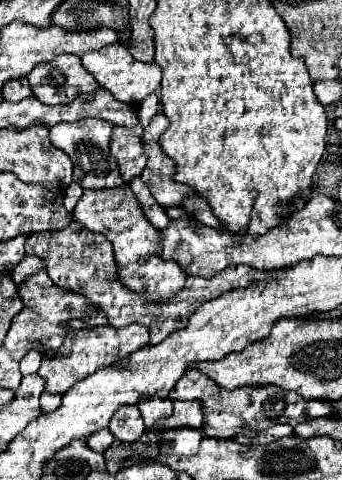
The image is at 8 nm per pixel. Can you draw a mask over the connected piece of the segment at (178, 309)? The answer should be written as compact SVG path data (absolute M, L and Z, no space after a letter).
M71 221L65 229L59 229L53 233L29 235L25 249L29 255L37 255L47 263L47 273L57 287L61 287L65 291L69 289L73 293L79 293L79 295L87 297L91 301L91 305L99 307L107 315L111 327L127 327L131 323L147 325L153 345L161 343L173 331L183 329L187 325L189 317L205 301L217 299L223 293L233 291L233 289L245 289L255 281L267 283L273 279L271 271L257 271L257 269L251 269L245 265L237 265L237 267L227 267L225 271L221 271L219 275L215 275L211 279L187 277L183 291L169 297L167 301L151 301L151 299L137 295L121 285L115 257L113 257L113 245L107 241L107 237L103 237L101 233L89 231L87 227L83 227L77 221Z

